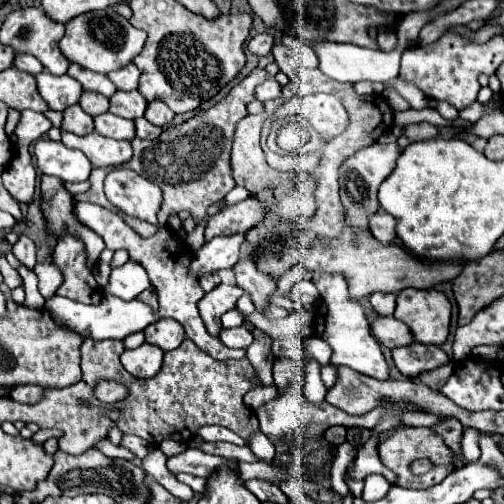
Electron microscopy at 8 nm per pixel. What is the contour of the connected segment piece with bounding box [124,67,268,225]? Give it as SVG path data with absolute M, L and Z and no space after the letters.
M256 67L248 77L234 85L222 101L218 101L208 111L200 111L192 119L166 129L154 141L138 137L132 139L134 157L124 167L136 171L138 175L144 175L142 163L146 163L146 177L160 177L162 205L158 211L158 221L162 225L166 225L170 213L180 211L188 211L196 221L204 219L208 207L220 201L236 185L230 171L230 149L234 141L234 129L236 123L248 115L246 105L254 99L254 87L262 83L266 77L268 73Z

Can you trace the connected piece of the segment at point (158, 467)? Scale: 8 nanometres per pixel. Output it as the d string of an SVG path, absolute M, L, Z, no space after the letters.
M154 447L154 449L150 449L150 453L142 459L142 467L144 467L144 471L150 475L150 477L154 477L164 489L168 489L174 497L178 497L178 499L182 499L182 501L190 501L192 499L192 489L188 487L188 485L184 485L184 483L180 483L176 477L174 477L174 473L166 467L166 461L168 461L168 457L158 449L158 447Z

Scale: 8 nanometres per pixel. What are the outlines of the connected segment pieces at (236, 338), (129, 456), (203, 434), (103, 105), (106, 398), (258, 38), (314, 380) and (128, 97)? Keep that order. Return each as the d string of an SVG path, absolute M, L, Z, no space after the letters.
M236 327L236 329L222 329L220 341L226 347L232 349L246 349L252 343L252 333L246 327Z
M106 437L104 441L98 441L96 447L100 449L106 457L110 457L110 459L126 459L126 461L136 459L136 455L134 455L132 451L128 451L128 449L122 447L122 445L114 445L108 437Z
M202 427L198 429L198 435L202 441L228 441L228 443L234 443L234 445L246 445L246 441L242 437L238 437L236 433L224 429L224 427Z
M84 91L82 97L80 97L80 107L82 107L88 115L96 117L96 115L102 115L102 113L108 111L108 99L102 97L100 93Z
M102 379L102 381L96 381L96 385L94 385L94 397L98 401L102 401L102 403L118 403L118 401L128 397L128 389L122 383L116 383L116 381L110 381L110 379Z
M260 33L260 35L254 35L254 37L250 39L248 49L250 49L254 55L260 57L260 55L268 55L270 49L272 49L272 45L274 45L272 35L268 35L268 33Z
M305 353L306 357L306 395L312 403L318 403L326 397L326 387L320 379L320 363L316 363L316 360L312 358L309 353Z
M116 91L110 97L110 113L124 119L138 119L144 115L148 101L138 91Z

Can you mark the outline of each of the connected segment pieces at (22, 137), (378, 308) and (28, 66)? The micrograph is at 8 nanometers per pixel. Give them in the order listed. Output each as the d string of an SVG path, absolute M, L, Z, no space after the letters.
M22 111L22 119L16 127L16 147L18 149L28 149L32 141L40 139L42 135L48 133L48 129L52 127L52 123L44 117L44 113L36 113L36 111Z
M374 293L370 295L370 303L378 315L390 317L394 315L394 309L396 309L396 295L394 293Z
M16 53L14 67L20 71L26 71L26 73L32 73L32 75L38 75L42 71L42 63L38 63L36 57L26 55L26 53Z

